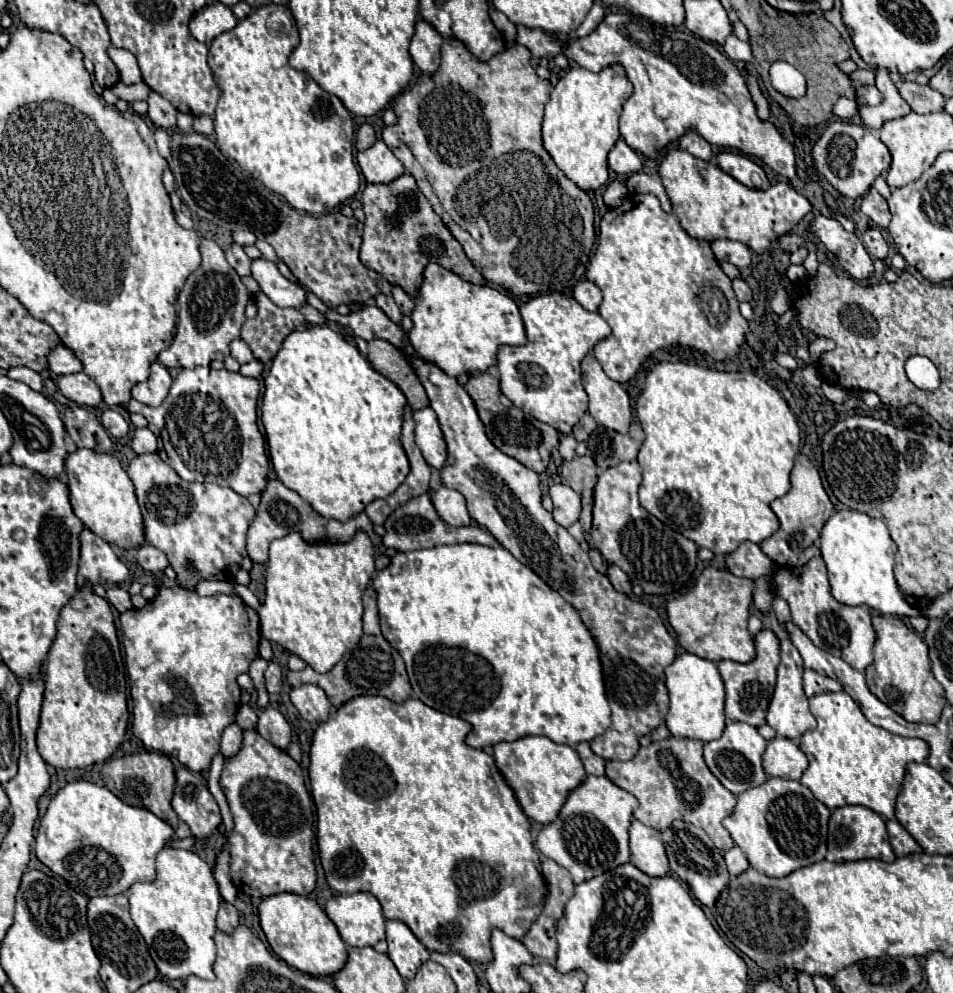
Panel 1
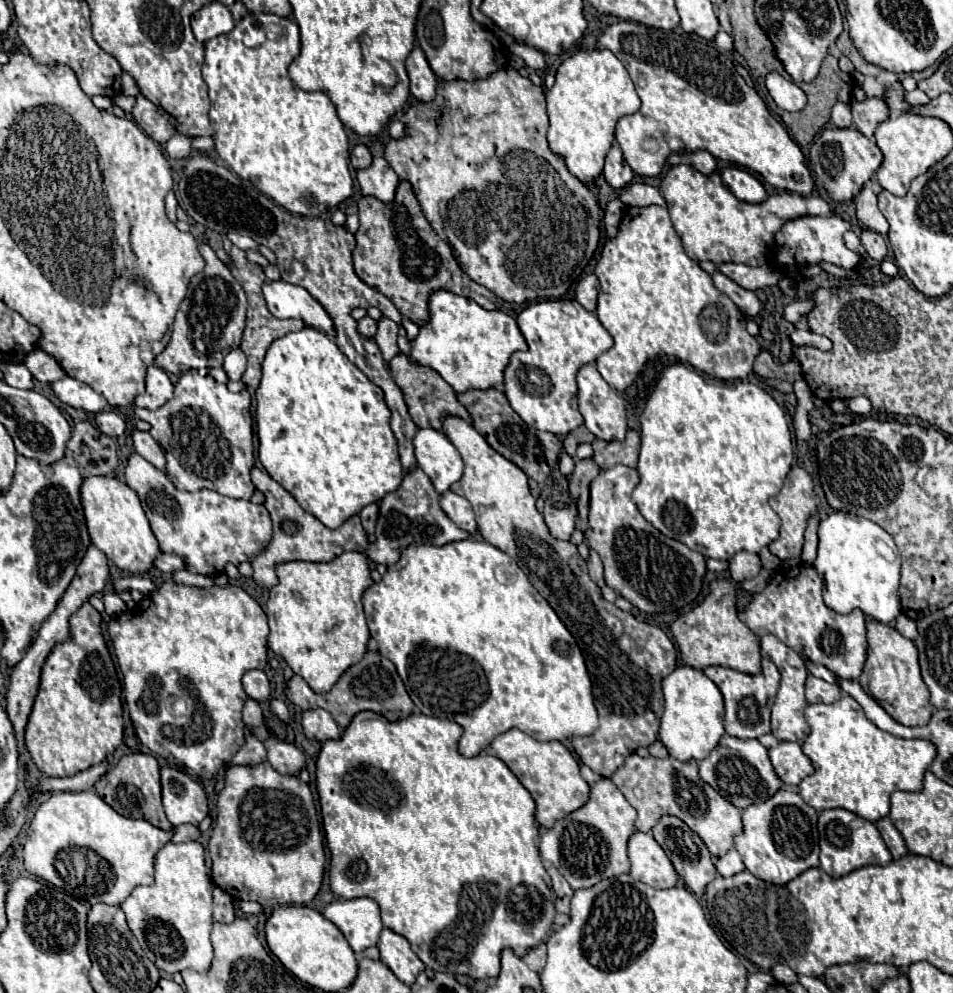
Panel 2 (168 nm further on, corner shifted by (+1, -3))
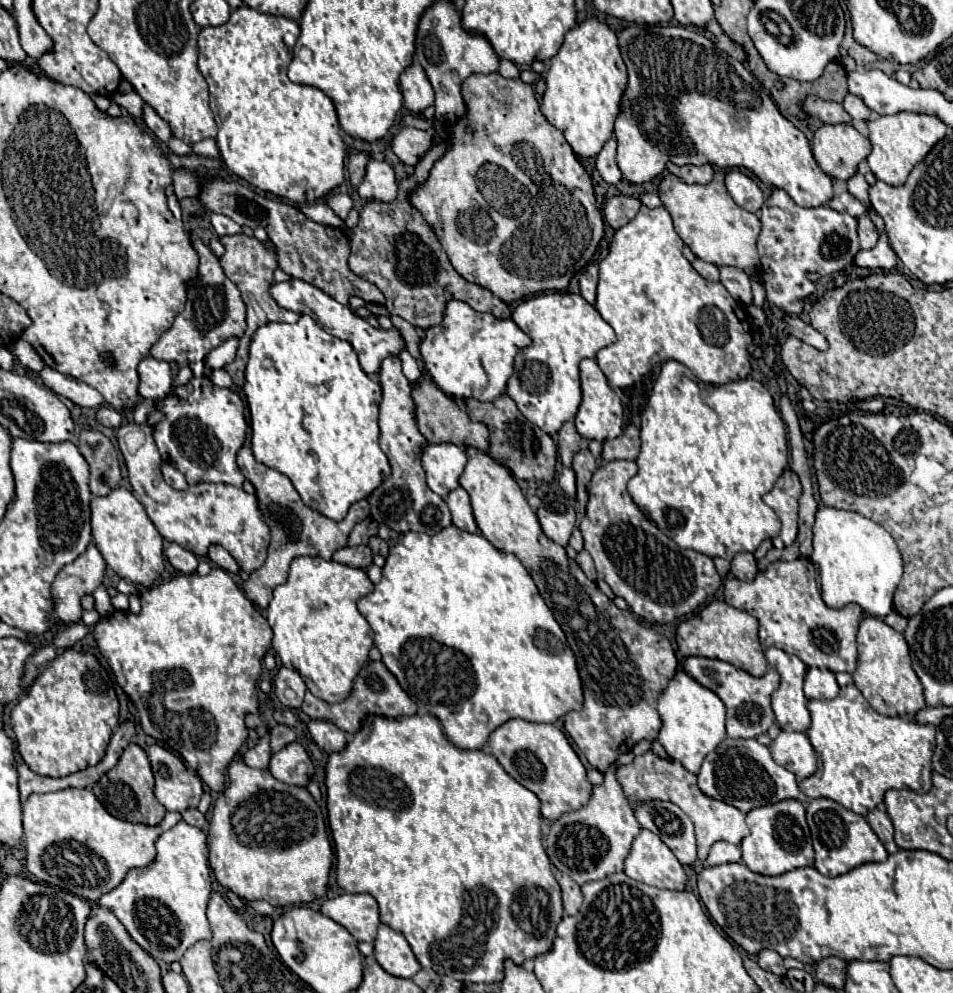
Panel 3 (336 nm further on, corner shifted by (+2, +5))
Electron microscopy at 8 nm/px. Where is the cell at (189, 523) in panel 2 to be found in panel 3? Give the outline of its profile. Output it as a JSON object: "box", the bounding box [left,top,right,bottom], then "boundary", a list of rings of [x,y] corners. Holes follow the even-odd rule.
{"box":[117,424,271,572],"boundary":[[[151,424],[121,426],[117,430],[117,442],[123,452],[125,466],[129,470],[129,482],[131,482],[133,494],[143,504],[147,516],[151,518],[151,522],[155,524],[155,528],[159,530],[163,538],[167,538],[169,542],[177,542],[179,546],[183,546],[185,550],[197,556],[205,556],[211,544],[219,544],[235,558],[235,562],[245,572],[253,572],[265,562],[271,536],[269,536],[267,524],[263,522],[259,514],[255,496],[231,484],[195,484],[195,486],[189,486],[187,490],[175,490],[161,480],[159,486],[155,486],[153,474],[161,470],[163,460],[157,452]],[[129,432],[145,434],[143,446],[139,446],[135,452],[131,452],[123,440]]]}

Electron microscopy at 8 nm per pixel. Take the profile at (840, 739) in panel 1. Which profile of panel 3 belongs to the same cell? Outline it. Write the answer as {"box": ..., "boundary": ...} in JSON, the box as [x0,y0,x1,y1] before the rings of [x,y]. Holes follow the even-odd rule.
{"box":[799,684,935,816],"boundary":[[[853,684],[841,688],[835,700],[809,700],[809,712],[813,724],[807,736],[819,756],[819,768],[813,776],[799,782],[799,788],[807,798],[829,798],[855,814],[867,816],[867,812],[883,804],[883,794],[891,788],[929,792],[931,756],[935,744],[935,728],[931,724],[917,724],[911,718],[889,718],[877,714]]]}

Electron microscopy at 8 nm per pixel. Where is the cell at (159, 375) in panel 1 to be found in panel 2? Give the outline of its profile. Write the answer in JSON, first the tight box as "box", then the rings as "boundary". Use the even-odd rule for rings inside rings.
{"box":[134,364,172,410],"boundary":[[[156,364],[148,366],[146,374],[146,392],[138,394],[134,404],[146,410],[158,410],[162,404],[166,404],[172,398],[172,382],[168,374],[158,368]]]}

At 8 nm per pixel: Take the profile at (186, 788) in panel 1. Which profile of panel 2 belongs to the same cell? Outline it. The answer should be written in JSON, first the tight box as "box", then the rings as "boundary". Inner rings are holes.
{"box":[162,766,208,826],"boundary":[[[170,766],[162,768],[162,802],[174,826],[198,826],[208,816],[208,798],[200,782]]]}

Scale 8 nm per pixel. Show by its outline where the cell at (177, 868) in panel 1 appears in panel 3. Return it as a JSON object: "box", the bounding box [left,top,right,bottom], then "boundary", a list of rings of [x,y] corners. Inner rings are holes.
{"box":[95,820,211,962],"boundary":[[[181,820],[157,838],[155,850],[157,856],[151,864],[129,870],[125,880],[101,896],[95,904],[109,908],[121,920],[133,940],[155,960],[175,962],[181,960],[185,950],[197,940],[211,938],[205,916],[211,896],[207,836],[201,828],[193,828]]]}

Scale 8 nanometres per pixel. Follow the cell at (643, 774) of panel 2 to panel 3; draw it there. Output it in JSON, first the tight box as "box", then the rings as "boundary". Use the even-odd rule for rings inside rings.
{"box":[617,750,749,862],"boundary":[[[651,750],[647,754],[635,756],[635,760],[627,766],[617,768],[617,780],[623,786],[625,796],[633,806],[649,800],[667,800],[677,804],[695,824],[695,836],[697,836],[697,858],[703,862],[709,854],[709,848],[719,842],[731,842],[735,846],[741,844],[741,840],[749,834],[749,828],[745,824],[745,814],[739,812],[735,806],[729,806],[725,802],[717,802],[711,798],[705,798],[705,794],[697,788],[697,776],[687,772],[679,762],[669,762],[665,758],[659,758]]]}

